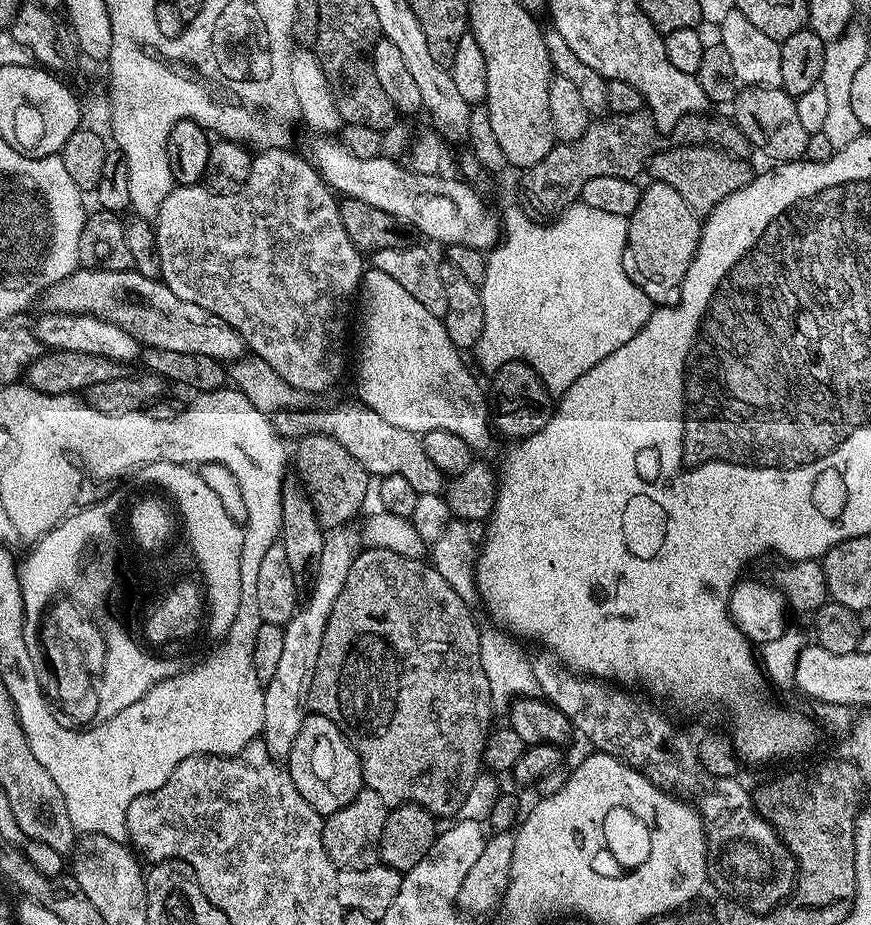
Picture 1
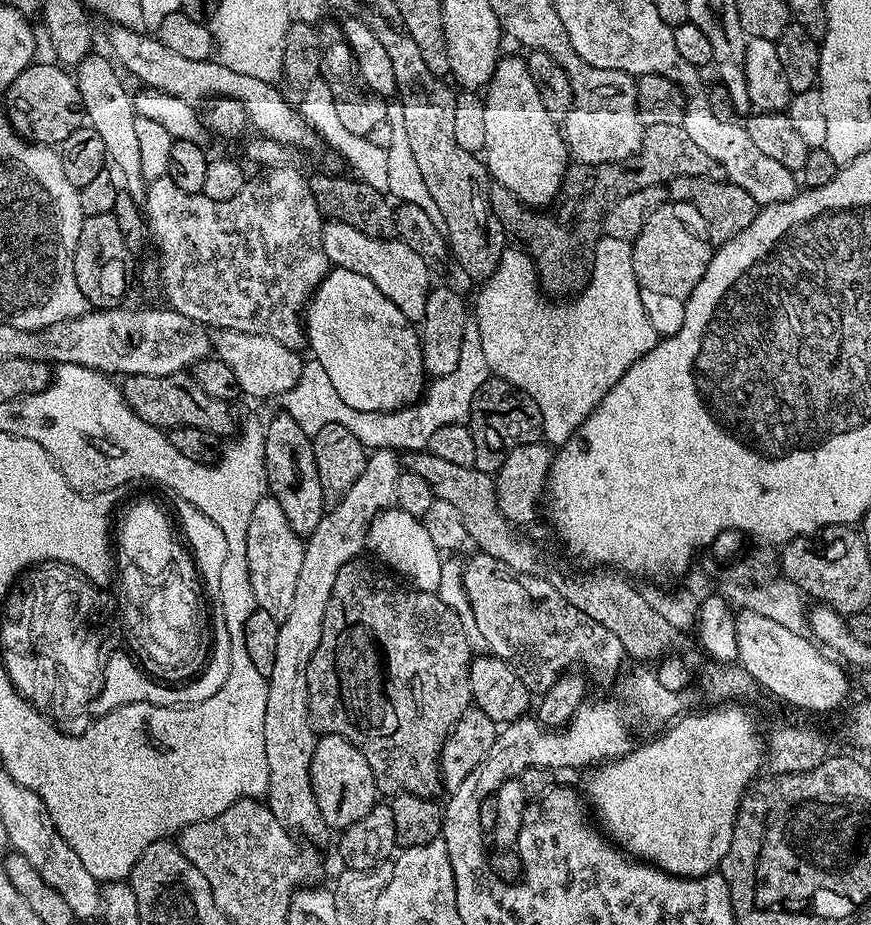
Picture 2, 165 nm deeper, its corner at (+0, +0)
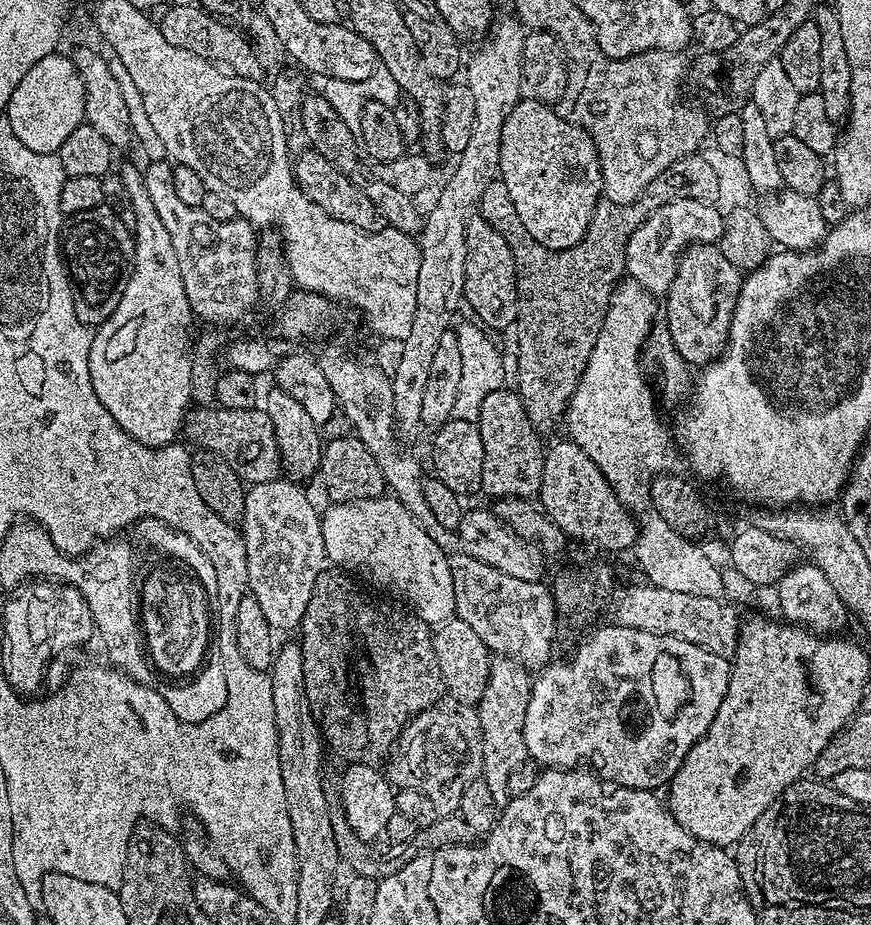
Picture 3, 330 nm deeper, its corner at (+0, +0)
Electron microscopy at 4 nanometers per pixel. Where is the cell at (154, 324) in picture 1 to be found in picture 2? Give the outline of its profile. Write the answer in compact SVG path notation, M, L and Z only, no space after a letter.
M222 328L213 331L210 339L215 359L226 362L226 366L230 366L234 378L238 378L238 386L245 397L276 396L280 398L298 382L302 367L301 353L295 348L287 348L270 335Z

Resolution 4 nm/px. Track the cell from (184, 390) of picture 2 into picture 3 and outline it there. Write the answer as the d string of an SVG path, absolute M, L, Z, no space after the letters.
M196 406L185 415L182 432L185 437L188 435L189 445L197 444L197 449L226 458L245 485L281 479L278 442L274 438L274 426L263 407L230 410L219 406Z

